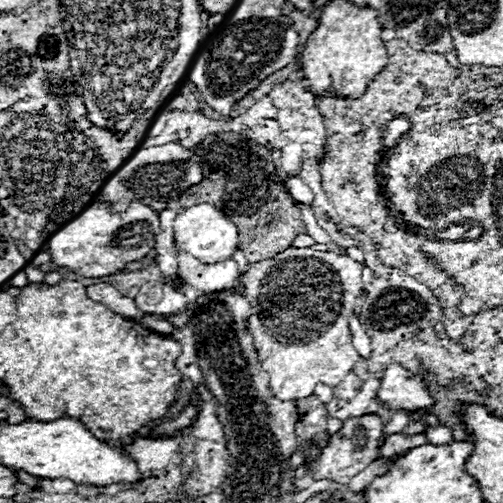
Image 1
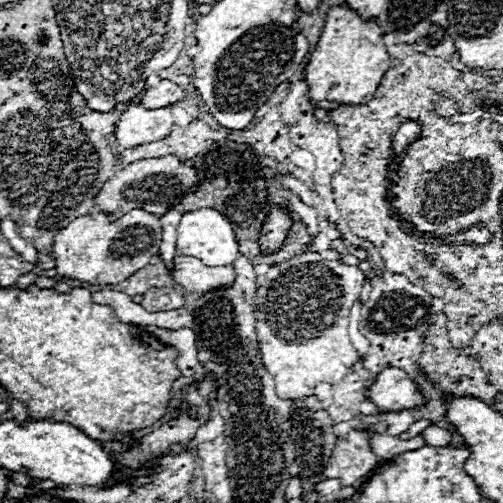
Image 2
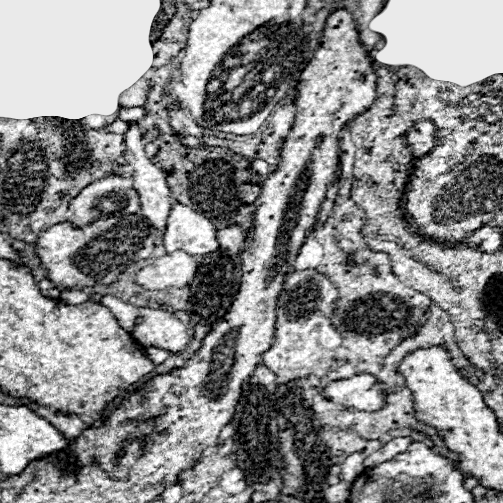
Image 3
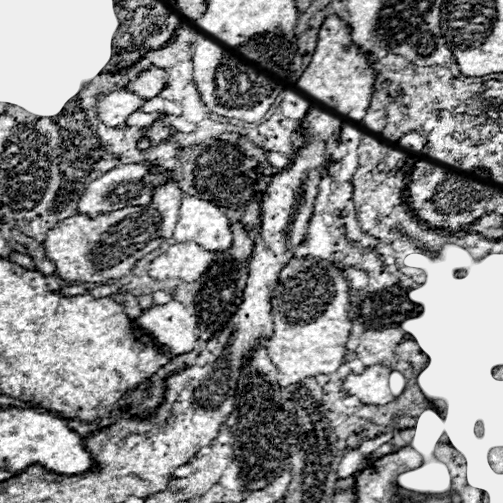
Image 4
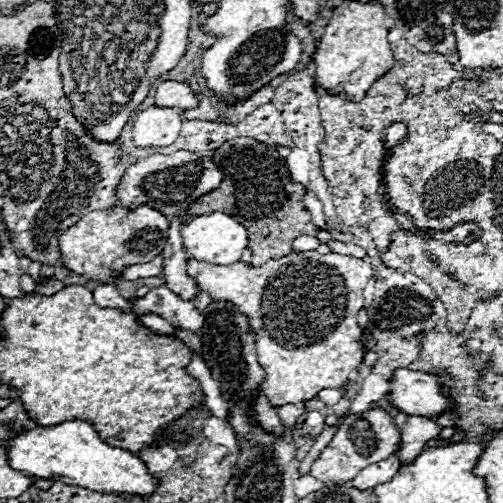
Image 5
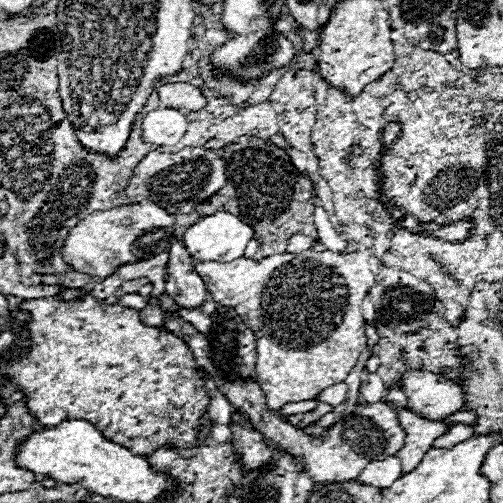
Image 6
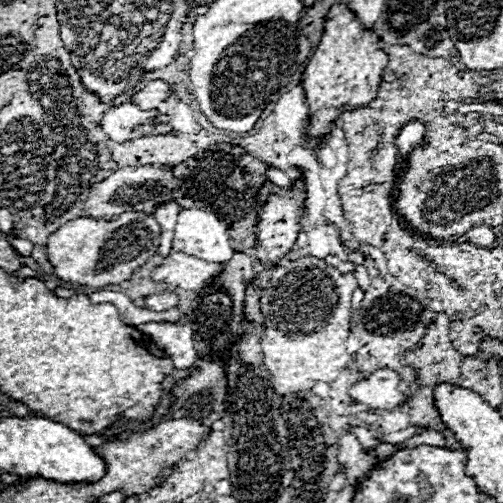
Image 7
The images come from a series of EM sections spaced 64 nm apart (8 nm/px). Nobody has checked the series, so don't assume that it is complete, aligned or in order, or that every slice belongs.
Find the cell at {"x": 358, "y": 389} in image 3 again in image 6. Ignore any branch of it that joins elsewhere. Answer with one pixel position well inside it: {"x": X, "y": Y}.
{"x": 429, "y": 395}

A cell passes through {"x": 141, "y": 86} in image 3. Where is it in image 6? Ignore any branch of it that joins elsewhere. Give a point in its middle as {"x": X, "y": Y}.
{"x": 180, "y": 95}

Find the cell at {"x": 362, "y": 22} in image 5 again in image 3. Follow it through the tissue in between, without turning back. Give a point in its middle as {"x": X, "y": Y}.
{"x": 142, "y": 448}

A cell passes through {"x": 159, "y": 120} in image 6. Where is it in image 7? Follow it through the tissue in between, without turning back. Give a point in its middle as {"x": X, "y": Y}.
{"x": 118, "y": 124}

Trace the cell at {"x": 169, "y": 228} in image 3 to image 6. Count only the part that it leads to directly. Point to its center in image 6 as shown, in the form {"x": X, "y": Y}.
{"x": 222, "y": 238}

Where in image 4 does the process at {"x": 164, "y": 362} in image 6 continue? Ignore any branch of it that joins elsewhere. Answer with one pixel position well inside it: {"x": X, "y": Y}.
{"x": 77, "y": 355}

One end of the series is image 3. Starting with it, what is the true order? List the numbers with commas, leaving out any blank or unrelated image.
3, 4, 7, 2, 1, 5, 6

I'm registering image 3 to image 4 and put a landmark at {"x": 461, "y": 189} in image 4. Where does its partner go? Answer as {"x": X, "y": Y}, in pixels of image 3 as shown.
{"x": 453, "y": 201}

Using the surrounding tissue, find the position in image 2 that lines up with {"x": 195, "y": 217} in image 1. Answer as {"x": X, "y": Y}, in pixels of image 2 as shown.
{"x": 201, "y": 222}

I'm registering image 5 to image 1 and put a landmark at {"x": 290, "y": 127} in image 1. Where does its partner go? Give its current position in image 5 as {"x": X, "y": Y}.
{"x": 298, "y": 134}

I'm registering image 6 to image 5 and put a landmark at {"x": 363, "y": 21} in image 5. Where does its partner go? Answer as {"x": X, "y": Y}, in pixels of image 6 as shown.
{"x": 363, "y": 21}

